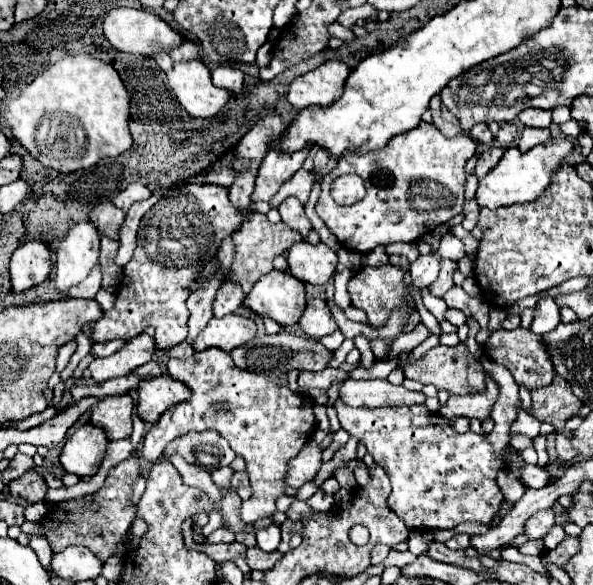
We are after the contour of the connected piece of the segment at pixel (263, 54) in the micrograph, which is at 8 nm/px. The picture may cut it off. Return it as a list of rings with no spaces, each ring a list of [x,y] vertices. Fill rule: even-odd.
[[[267,41],[259,48],[256,54],[255,64],[258,67],[265,67],[270,64],[272,58],[272,44]]]

